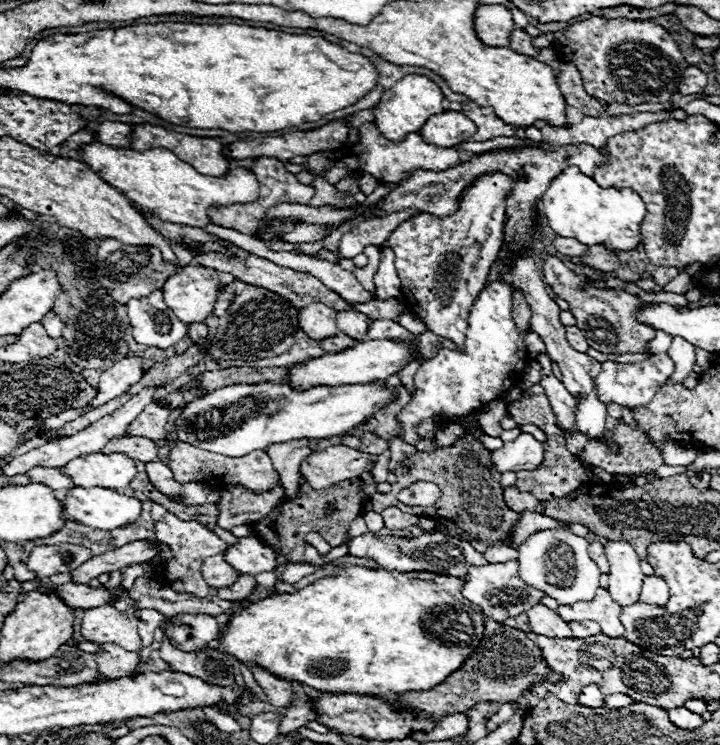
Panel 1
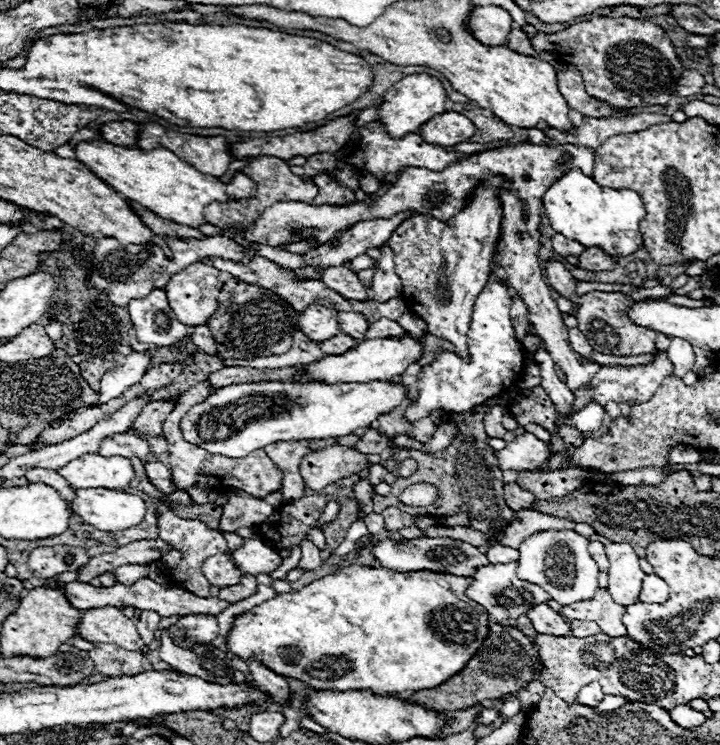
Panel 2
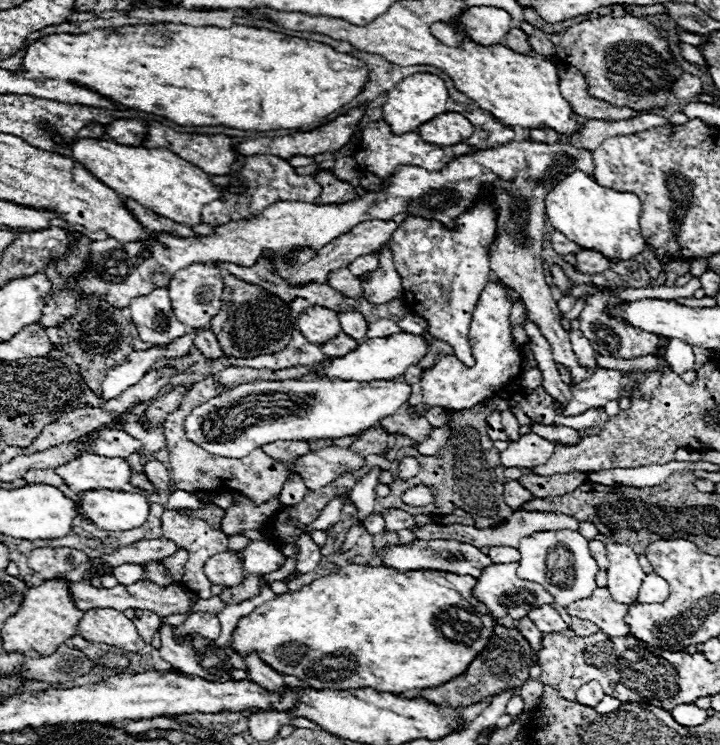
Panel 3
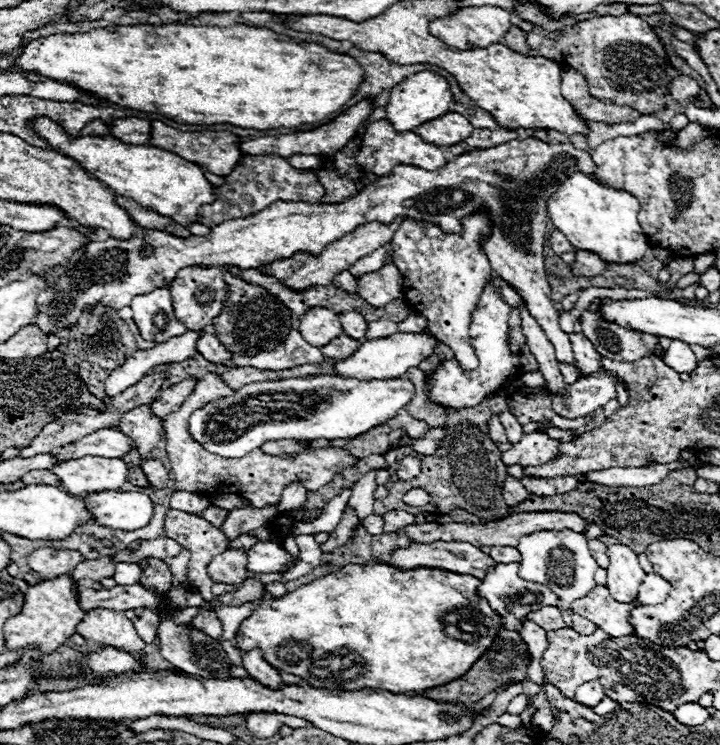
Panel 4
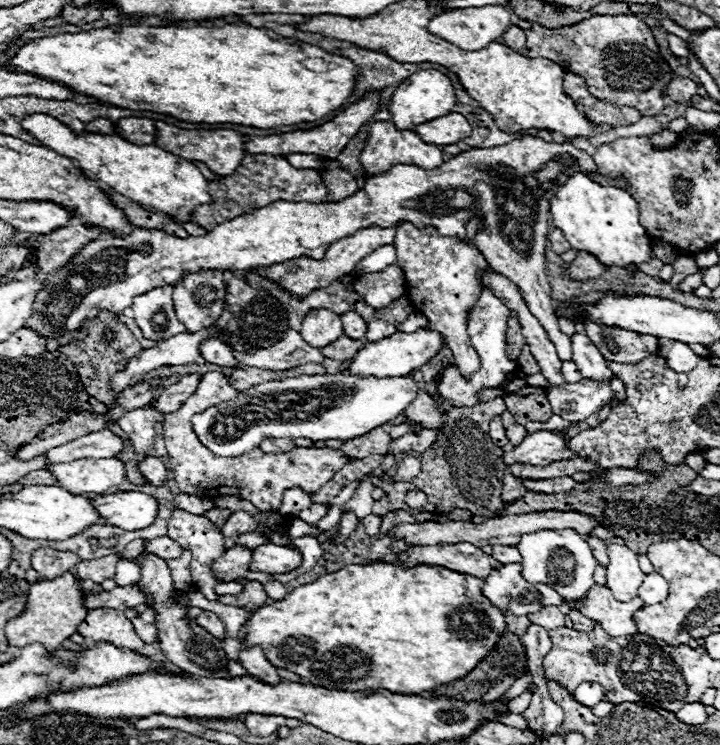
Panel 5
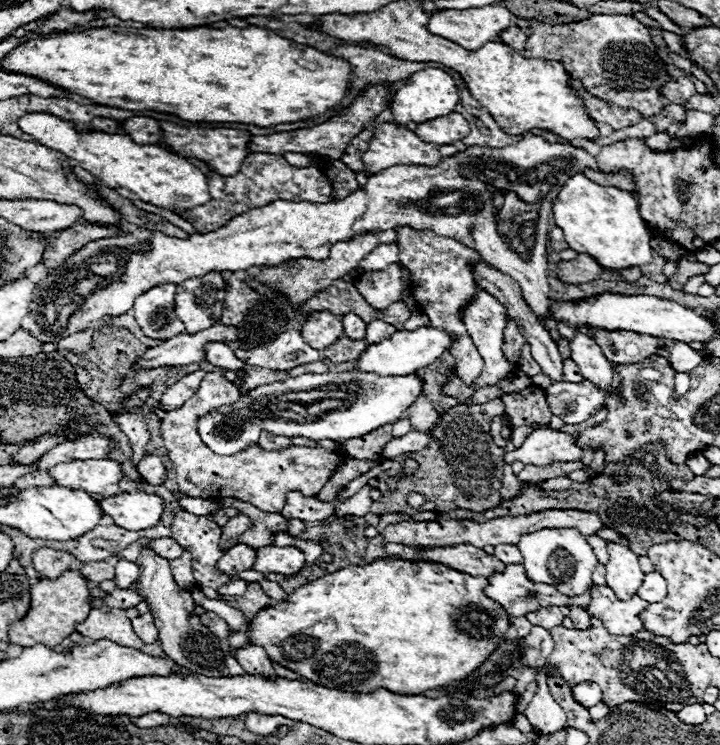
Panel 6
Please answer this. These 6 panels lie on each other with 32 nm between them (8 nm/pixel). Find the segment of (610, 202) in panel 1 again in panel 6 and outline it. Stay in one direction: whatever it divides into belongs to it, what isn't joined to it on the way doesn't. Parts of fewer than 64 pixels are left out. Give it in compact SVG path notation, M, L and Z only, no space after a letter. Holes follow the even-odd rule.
M578 172L560 188L558 196L554 198L552 216L554 224L564 230L568 246L576 252L590 254L606 270L622 270L652 262L654 250L650 246L650 232L644 226L638 214L638 204L630 192L600 186Z

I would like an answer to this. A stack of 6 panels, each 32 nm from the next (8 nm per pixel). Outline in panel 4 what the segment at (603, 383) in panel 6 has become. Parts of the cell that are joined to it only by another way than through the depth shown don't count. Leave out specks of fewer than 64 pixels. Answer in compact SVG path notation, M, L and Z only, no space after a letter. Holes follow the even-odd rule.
M572 332L570 334L570 342L572 342L572 350L574 350L574 358L576 364L580 366L580 370L588 376L596 374L598 370L604 370L600 366L600 354L594 350L592 342L582 334L582 332Z

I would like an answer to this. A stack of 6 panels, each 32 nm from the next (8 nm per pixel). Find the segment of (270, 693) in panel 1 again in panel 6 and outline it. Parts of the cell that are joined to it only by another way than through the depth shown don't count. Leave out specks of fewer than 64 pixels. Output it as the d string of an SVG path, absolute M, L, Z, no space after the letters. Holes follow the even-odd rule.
M244 646L236 652L236 660L240 666L252 674L252 676L264 676L264 678L278 678L274 664L270 662L266 650L262 646Z

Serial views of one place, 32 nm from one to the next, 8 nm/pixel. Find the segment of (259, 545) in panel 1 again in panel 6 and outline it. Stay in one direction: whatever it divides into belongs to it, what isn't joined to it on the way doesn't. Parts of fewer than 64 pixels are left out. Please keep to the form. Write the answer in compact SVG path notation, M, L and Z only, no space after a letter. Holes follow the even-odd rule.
M262 546L256 548L256 560L252 570L256 572L264 572L264 574L296 574L300 572L304 566L304 554L294 548L294 546L286 546L286 548L278 548L278 546Z

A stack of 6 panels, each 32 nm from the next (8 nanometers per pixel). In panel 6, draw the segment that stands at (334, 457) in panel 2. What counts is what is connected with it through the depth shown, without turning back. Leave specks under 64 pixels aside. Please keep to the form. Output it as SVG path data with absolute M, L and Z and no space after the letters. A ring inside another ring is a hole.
M208 372L200 382L196 394L184 402L182 408L166 412L160 430L168 458L176 472L180 492L192 498L238 498L250 502L262 512L280 512L288 490L300 490L304 496L316 496L330 476L344 466L346 458L336 450L292 446L286 450L266 452L260 446L252 446L236 456L218 456L200 440L196 430L196 418L208 414L212 408L236 402L240 392L230 384L222 372Z

